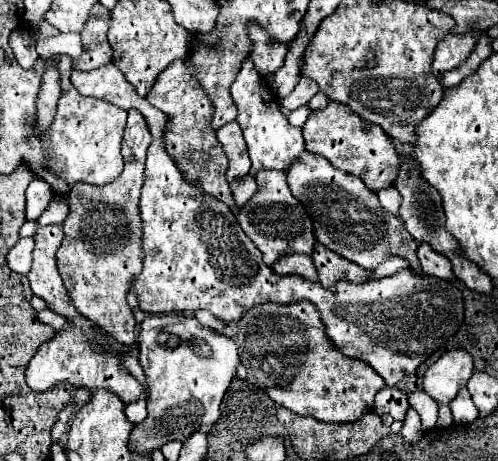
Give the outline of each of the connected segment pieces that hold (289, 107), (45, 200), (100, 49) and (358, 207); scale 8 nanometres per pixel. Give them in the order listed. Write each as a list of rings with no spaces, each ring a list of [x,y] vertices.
[[[301,69],[301,77],[299,77],[299,85],[293,89],[291,95],[287,95],[285,99],[279,99],[279,109],[283,115],[289,115],[293,109],[301,107],[303,103],[307,103],[315,93],[319,91],[319,85],[313,81],[313,79],[307,79],[303,75],[303,69]]]
[[[33,179],[29,189],[27,189],[27,209],[25,209],[25,219],[27,221],[35,221],[51,203],[53,199],[53,191],[49,189],[49,185],[45,185],[45,181],[37,181]]]
[[[95,5],[89,13],[89,19],[81,31],[83,37],[83,53],[79,59],[73,59],[73,69],[77,71],[93,71],[101,65],[107,65],[113,57],[113,49],[107,40],[111,21],[111,11],[103,5]]]
[[[303,151],[287,169],[287,185],[291,193],[305,205],[313,221],[315,239],[331,251],[365,269],[373,269],[389,257],[401,257],[409,263],[407,267],[413,269],[413,273],[423,275],[415,255],[417,241],[397,215],[381,209],[377,194],[365,189],[365,183],[359,177],[341,173],[323,157]]]

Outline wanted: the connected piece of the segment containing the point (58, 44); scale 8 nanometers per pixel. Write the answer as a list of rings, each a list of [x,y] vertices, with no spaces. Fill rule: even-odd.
[[[61,33],[51,39],[39,39],[37,53],[39,53],[39,57],[59,55],[59,53],[77,57],[77,53],[81,53],[81,37],[77,33]]]

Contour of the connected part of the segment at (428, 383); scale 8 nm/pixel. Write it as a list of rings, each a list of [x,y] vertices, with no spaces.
[[[453,349],[441,355],[425,373],[423,391],[439,405],[449,405],[457,391],[467,385],[473,373],[473,359],[463,349]]]

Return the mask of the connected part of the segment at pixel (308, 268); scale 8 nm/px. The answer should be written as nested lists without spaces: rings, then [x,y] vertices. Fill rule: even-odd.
[[[285,255],[271,267],[277,275],[301,275],[309,281],[317,281],[317,269],[309,255]]]

